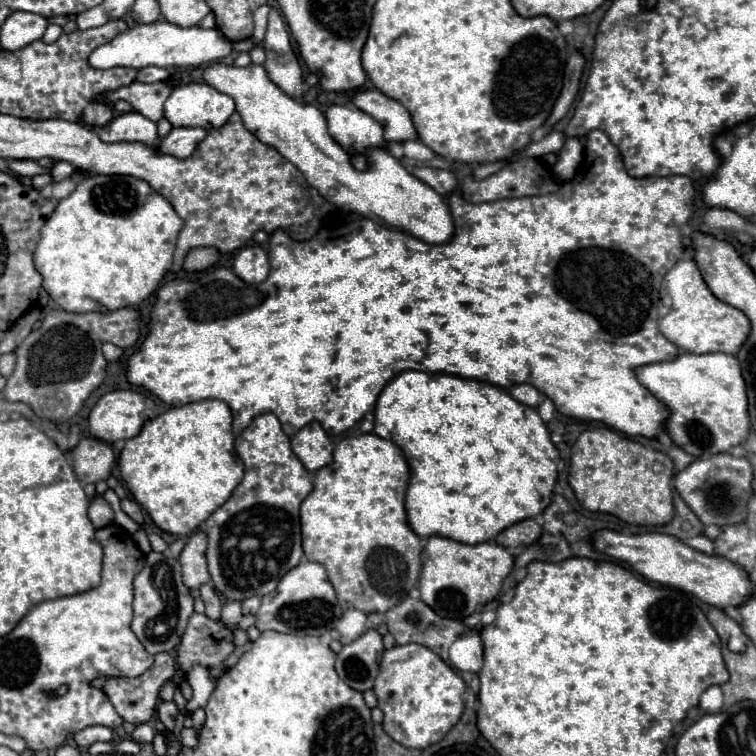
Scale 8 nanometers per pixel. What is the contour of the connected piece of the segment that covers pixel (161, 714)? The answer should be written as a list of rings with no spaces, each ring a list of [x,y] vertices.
[[[170,701],[170,703],[160,703],[158,709],[156,709],[156,715],[158,715],[158,719],[166,725],[166,729],[172,731],[172,729],[174,729],[176,715],[178,715],[178,707],[176,707],[174,701]]]

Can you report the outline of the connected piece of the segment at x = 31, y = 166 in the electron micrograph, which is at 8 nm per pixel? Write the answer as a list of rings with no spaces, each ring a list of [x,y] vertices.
[[[12,161],[10,169],[14,169],[18,175],[36,177],[36,175],[42,175],[42,173],[50,173],[52,167],[40,167],[36,161]]]

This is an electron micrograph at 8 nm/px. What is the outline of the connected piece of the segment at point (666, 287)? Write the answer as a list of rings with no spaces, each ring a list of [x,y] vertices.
[[[680,259],[664,275],[662,287],[664,293],[658,302],[658,325],[668,341],[690,353],[738,353],[750,333],[750,321],[742,311],[712,295],[692,259]]]

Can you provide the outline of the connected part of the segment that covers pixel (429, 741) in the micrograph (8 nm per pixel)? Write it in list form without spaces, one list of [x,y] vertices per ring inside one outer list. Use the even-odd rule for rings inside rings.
[[[408,643],[384,651],[374,683],[378,707],[384,713],[384,731],[400,745],[412,749],[426,749],[442,741],[464,711],[464,689],[466,685],[458,673],[424,645]]]

